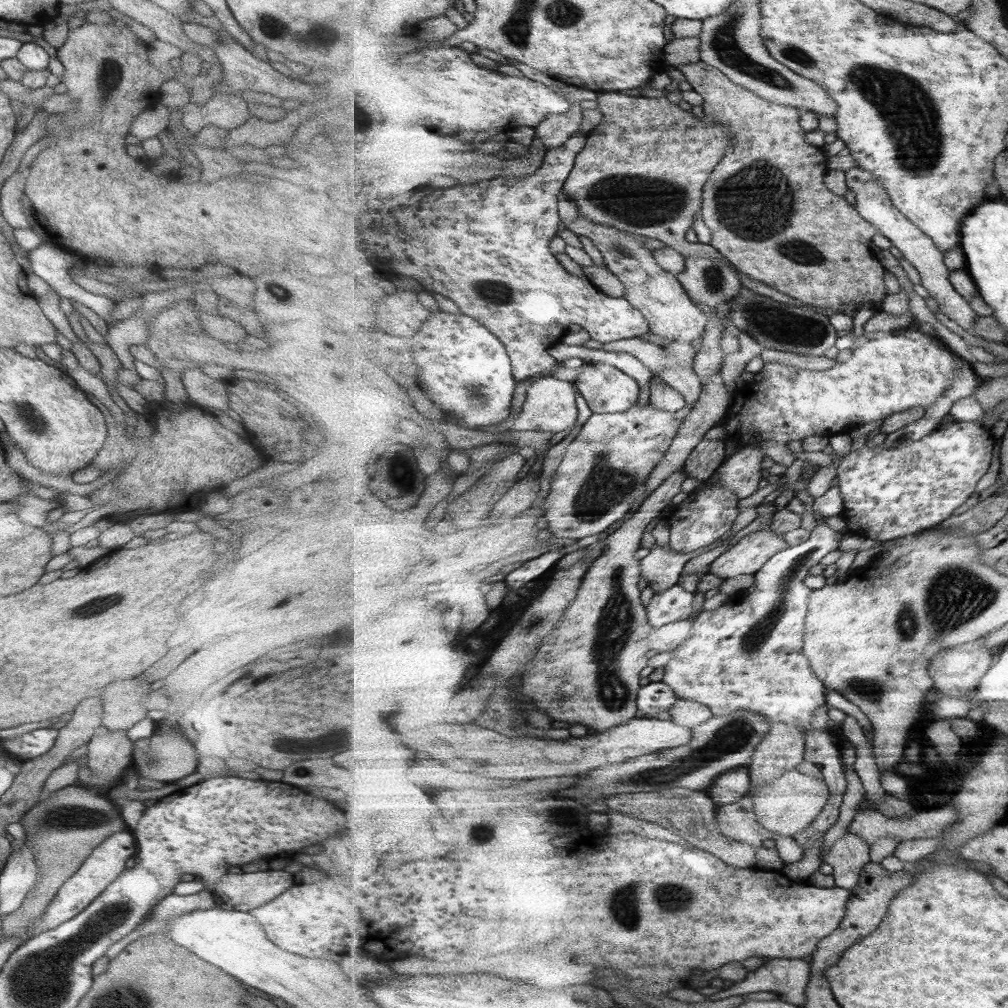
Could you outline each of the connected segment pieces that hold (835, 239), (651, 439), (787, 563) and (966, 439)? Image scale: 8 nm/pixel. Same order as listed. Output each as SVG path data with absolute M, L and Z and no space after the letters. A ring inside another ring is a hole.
M700 60L700 62L694 62L694 64L678 64L677 69L682 71L686 76L687 82L692 85L695 92L700 93L706 100L703 105L704 112L707 116L711 116L713 120L717 122L723 122L725 128L730 132L730 139L732 144L728 147L725 157L721 160L721 163L714 170L712 178L705 186L704 204L702 210L702 216L705 224L712 230L712 243L723 256L729 259L739 270L749 275L752 279L762 281L767 285L775 288L776 290L788 294L789 296L806 304L818 306L820 308L832 308L834 310L843 310L845 313L846 308L870 308L874 312L878 313L883 310L883 304L885 296L888 296L888 288L886 288L886 268L884 264L878 259L878 252L871 246L873 238L881 232L880 228L872 222L868 222L860 210L853 205L849 198L846 196L840 196L836 194L826 182L827 176L831 171L828 166L829 156L824 152L823 148L814 146L808 142L808 131L802 124L802 117L804 111L792 107L778 105L778 103L772 103L754 93L752 90L748 90L732 81L726 73L722 72L718 68L711 66L708 62ZM792 226L796 226L798 234L788 234L788 230L792 230Z
M652 400L645 406L636 403L626 412L595 413L569 445L554 476L546 518L554 536L579 541L593 534L601 534L629 514L632 507L649 492L649 479L669 454L685 421L686 418L676 419L675 412L658 408Z
M824 518L824 521L817 523L810 532L811 537L808 541L799 546L792 546L774 556L766 567L754 575L755 582L751 587L746 588L718 609L702 610L695 622L693 635L673 653L672 659L666 666L668 669L666 678L663 680L674 689L680 699L700 702L712 708L715 716L728 716L737 710L751 710L765 716L771 722L771 726L787 722L801 726L805 730L806 761L823 766L825 779L833 793L830 804L824 808L824 812L806 830L792 836L798 842L804 855L808 854L809 848L812 848L816 841L836 823L842 797L848 790L842 746L836 743L828 727L814 728L816 714L824 706L829 705L829 688L816 676L809 656L805 653L805 634L813 592L813 588L806 585L806 578L811 575L814 566L818 566L824 558L839 550L842 546L843 534L830 528L830 524Z
M968 421L942 425L926 438L896 450L883 443L877 448L865 446L852 452L852 436L849 433L834 435L830 438L830 444L837 452L835 458L841 460L837 476L845 500L844 518L848 522L849 533L879 542L890 542L938 528L972 498L980 480L988 474L994 460L996 439L984 425Z

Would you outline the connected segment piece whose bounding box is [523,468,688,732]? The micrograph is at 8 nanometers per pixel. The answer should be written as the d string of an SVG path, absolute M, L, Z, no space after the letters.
M681 468L678 472L674 473L656 492L654 492L654 494L652 494L652 496L650 496L648 500L646 500L646 502L644 502L636 516L624 522L624 524L610 537L610 540L598 544L598 549L602 549L604 552L602 552L596 560L590 562L588 572L586 572L586 576L584 576L577 599L566 611L566 615L562 618L561 624L554 629L554 632L547 638L547 641L538 649L534 660L528 664L523 690L526 695L534 700L534 703L542 712L549 714L554 720L563 720L572 725L584 724L588 728L590 727L596 729L598 732L604 732L605 730L610 730L611 728L629 723L638 716L636 714L638 714L638 710L640 711L638 699L640 699L642 690L642 672L644 672L646 666L650 666L650 656L648 656L648 652L650 652L651 649L650 637L653 635L656 628L650 624L649 608L644 606L644 602L642 602L642 588L640 588L640 582L642 582L643 569L642 561L636 560L636 554L638 554L640 548L643 548L642 538L644 538L644 534L646 534L648 524L650 524L654 518L658 518L660 514L663 514L663 512L672 505L672 500L682 492L687 477L688 473L685 468Z

